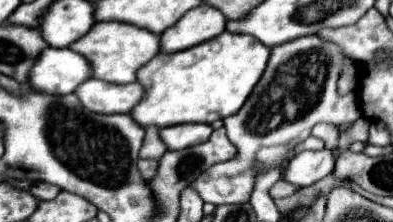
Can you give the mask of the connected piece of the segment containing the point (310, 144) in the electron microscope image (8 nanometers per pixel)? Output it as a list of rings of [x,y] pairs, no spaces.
[[[309,136],[305,142],[301,142],[299,146],[295,146],[295,150],[291,152],[291,156],[295,152],[301,152],[301,150],[323,150],[323,142],[319,138],[315,138],[315,136]]]

